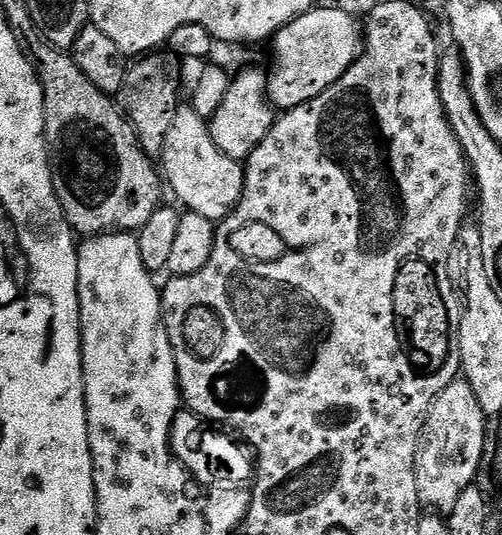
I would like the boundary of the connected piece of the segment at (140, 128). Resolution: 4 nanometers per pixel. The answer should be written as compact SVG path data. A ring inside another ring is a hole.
M153 52L148 56L138 57L134 62L137 63L134 66L132 63L126 69L123 88L115 98L120 105L121 113L133 126L145 155L156 159L163 152L163 140L167 140L167 132L171 124L175 124L177 107L182 101L177 81L181 78L183 62L168 52Z

